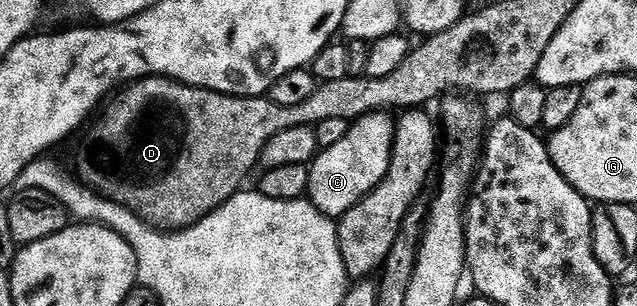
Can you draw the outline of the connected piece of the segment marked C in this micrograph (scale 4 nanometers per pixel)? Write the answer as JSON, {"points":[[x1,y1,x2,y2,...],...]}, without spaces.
{"points":[[387,111,371,112,351,121,346,138,323,149,313,159,308,173,307,199,322,215,339,218,347,214,359,200,369,196,388,173,392,143,396,137,396,120]]}

